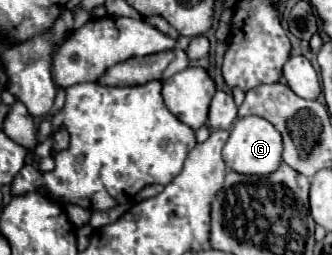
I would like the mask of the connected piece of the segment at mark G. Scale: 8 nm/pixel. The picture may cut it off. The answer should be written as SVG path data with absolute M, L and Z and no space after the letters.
M261 116L237 118L231 126L229 140L223 146L223 160L227 168L239 174L249 174L249 176L265 176L265 174L275 172L283 162L281 154L283 154L281 134L275 130L275 126L269 120Z

